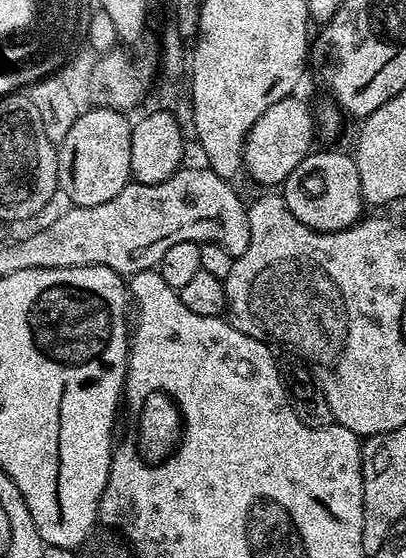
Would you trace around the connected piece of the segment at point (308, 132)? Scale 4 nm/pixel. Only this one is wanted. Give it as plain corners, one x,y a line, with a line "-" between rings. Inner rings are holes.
290,94
282,101
270,105
244,138
243,170
256,183
265,183
265,188
283,185
286,177
298,169
298,165
313,150
312,138
317,138
318,131
314,126
314,111
311,111
302,100

